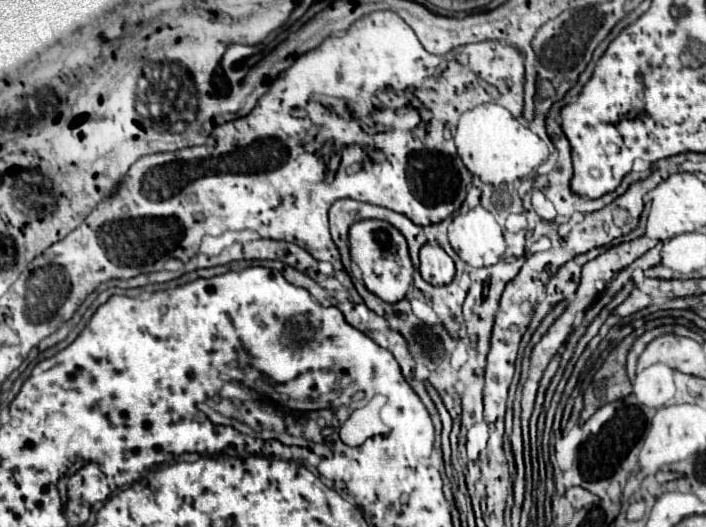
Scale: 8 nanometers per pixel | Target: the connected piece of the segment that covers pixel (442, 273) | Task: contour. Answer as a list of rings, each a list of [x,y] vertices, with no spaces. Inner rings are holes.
[[[424,244],[420,248],[420,274],[430,284],[450,284],[454,278],[454,262],[438,244]]]

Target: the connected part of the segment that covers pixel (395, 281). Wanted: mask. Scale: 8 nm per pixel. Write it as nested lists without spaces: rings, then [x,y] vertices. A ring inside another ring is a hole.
[[[360,220],[350,228],[350,254],[352,260],[362,268],[366,288],[382,298],[384,302],[400,302],[410,284],[414,266],[408,256],[406,238],[384,220]]]

